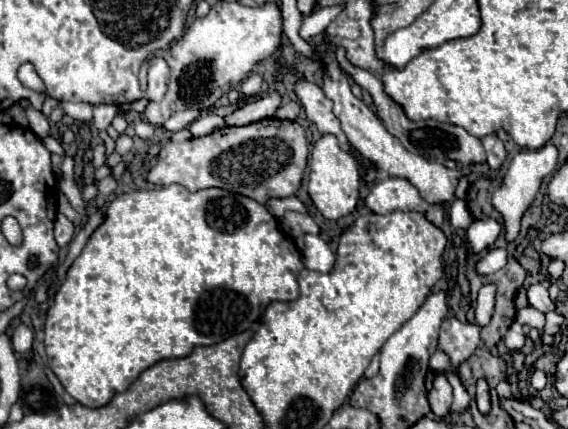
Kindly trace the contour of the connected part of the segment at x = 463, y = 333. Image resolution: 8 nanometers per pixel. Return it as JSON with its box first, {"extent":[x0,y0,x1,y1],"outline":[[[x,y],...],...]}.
{"extent":[438,316,480,372],"outline":[[[455,316],[446,318],[441,324],[438,349],[450,355],[451,372],[470,357],[480,343],[480,327],[473,323],[460,322]]]}

